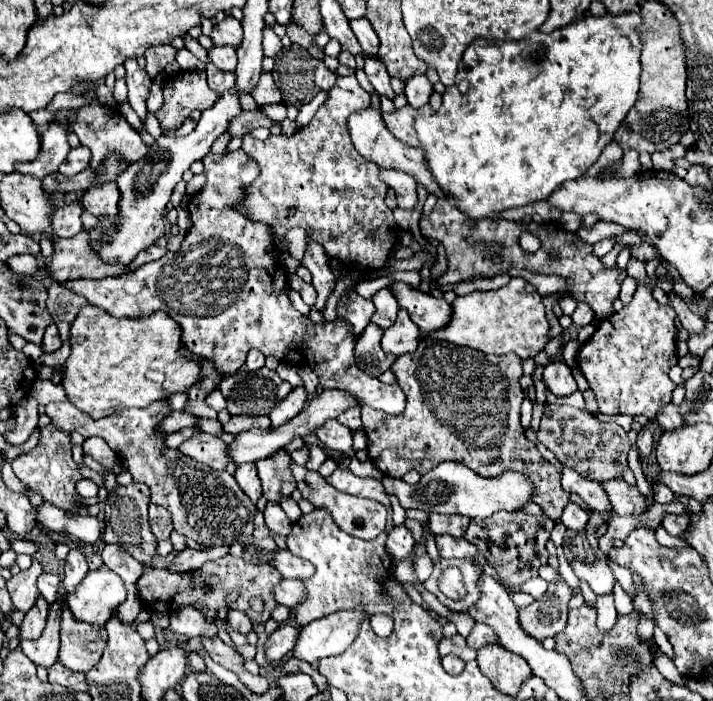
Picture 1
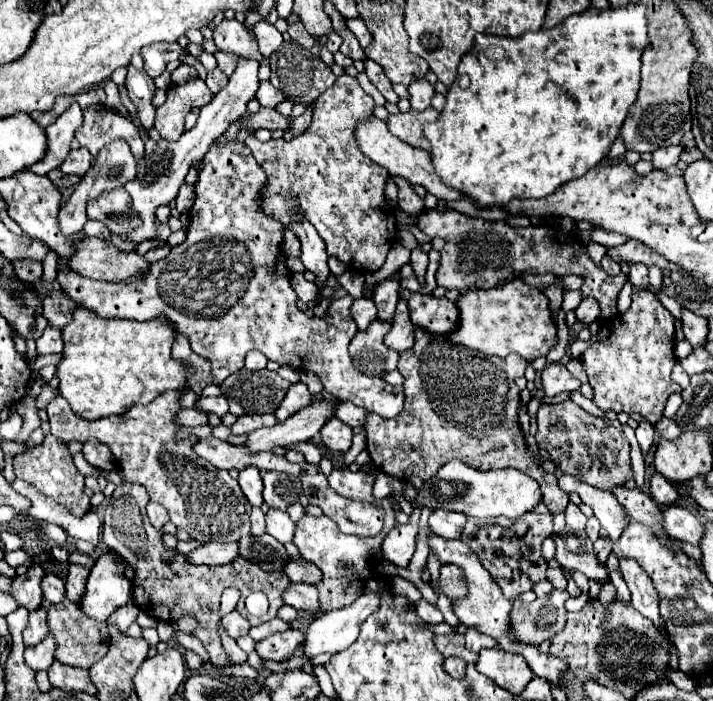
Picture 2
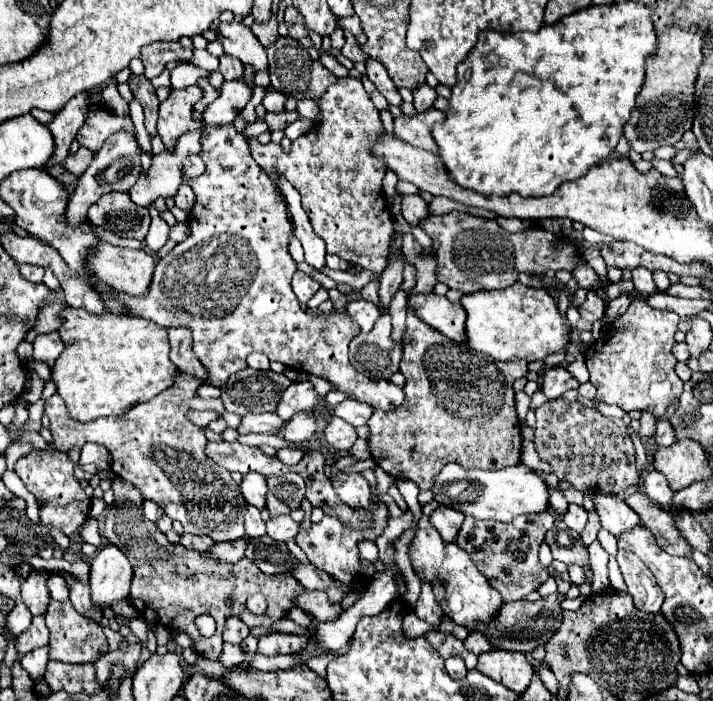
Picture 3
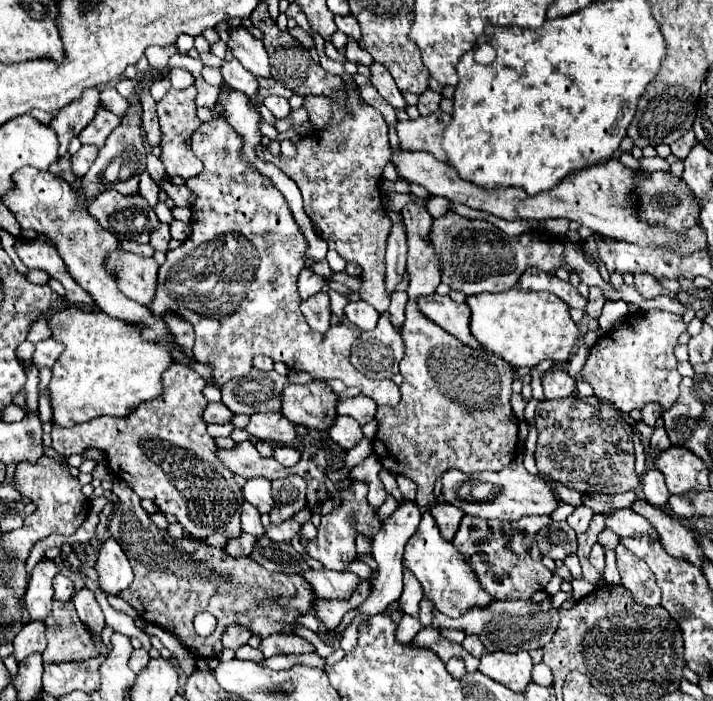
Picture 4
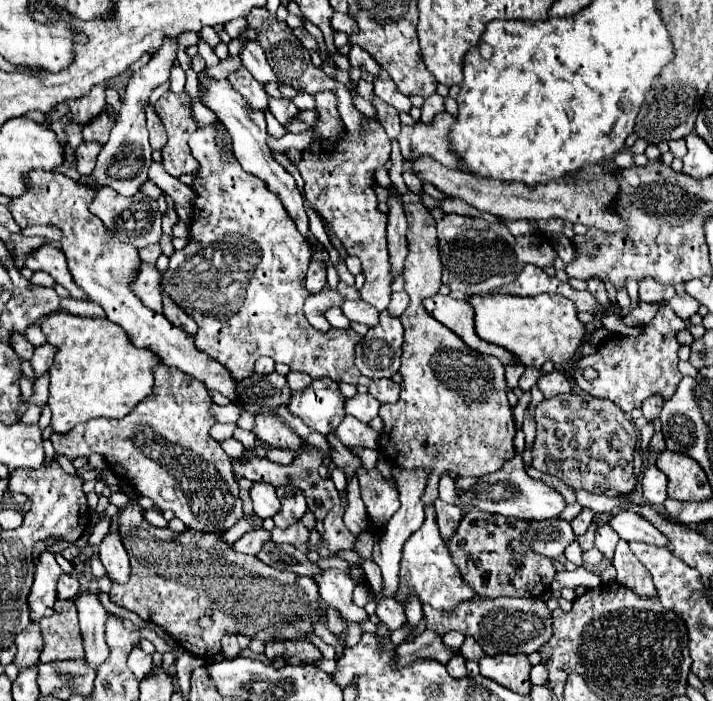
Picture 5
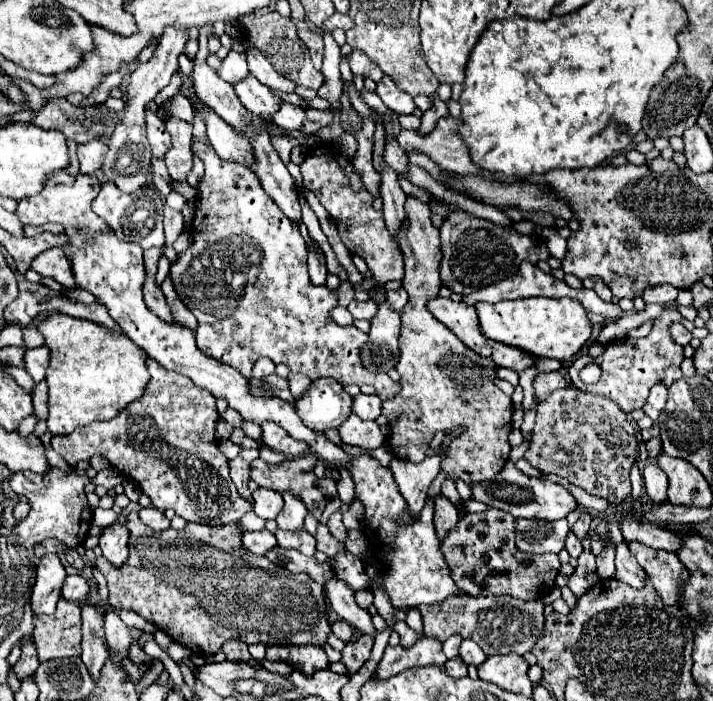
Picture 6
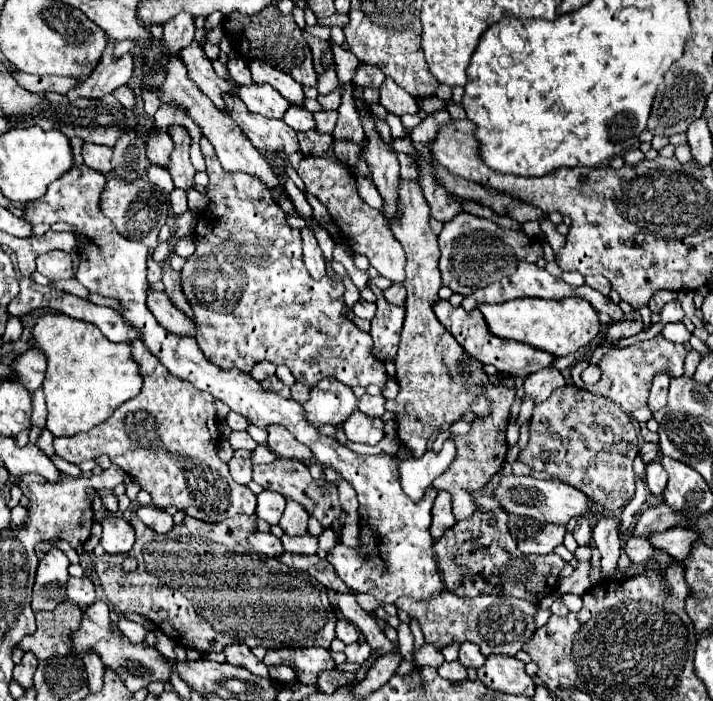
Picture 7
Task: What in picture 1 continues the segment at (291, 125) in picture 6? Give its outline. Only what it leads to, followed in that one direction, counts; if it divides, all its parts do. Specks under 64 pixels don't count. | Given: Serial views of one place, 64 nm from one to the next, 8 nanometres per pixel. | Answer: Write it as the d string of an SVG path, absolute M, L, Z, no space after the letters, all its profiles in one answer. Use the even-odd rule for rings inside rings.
M262 74L262 76L260 76L260 82L258 82L258 86L252 90L252 96L254 96L254 100L256 100L260 106L282 102L282 94L280 94L280 90L278 90L278 86L274 84L274 80L272 80L270 74Z

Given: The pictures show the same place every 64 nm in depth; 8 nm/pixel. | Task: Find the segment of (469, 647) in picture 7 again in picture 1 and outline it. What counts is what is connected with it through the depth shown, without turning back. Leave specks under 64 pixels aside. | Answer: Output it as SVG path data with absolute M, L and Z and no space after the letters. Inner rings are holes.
M474 624L474 628L468 634L466 642L472 650L480 650L486 644L496 644L496 636L492 634L492 630L486 624Z

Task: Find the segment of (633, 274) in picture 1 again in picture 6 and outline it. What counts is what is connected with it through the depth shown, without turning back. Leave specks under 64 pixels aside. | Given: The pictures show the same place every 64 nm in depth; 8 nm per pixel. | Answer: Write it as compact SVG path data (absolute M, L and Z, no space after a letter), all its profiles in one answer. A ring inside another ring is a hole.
M656 286L652 290L646 290L642 300L646 304L666 304L666 302L676 300L676 294L678 294L678 290L672 286Z

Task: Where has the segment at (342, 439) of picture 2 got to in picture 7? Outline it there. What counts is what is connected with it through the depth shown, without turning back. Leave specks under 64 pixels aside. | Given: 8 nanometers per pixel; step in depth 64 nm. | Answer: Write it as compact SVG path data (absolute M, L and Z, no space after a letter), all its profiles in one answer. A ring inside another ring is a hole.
M360 410L352 412L352 416L342 424L342 428L350 442L360 442L360 444L372 446L384 438L384 420L364 416Z

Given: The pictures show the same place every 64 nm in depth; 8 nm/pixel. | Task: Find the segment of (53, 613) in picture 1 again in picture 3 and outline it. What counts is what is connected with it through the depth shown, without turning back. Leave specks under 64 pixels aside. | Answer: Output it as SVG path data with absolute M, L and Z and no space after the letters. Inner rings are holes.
M48 646L36 648L36 650L28 652L28 654L24 656L24 660L20 660L22 668L30 674L30 680L32 680L34 684L44 676L46 662L48 662Z

